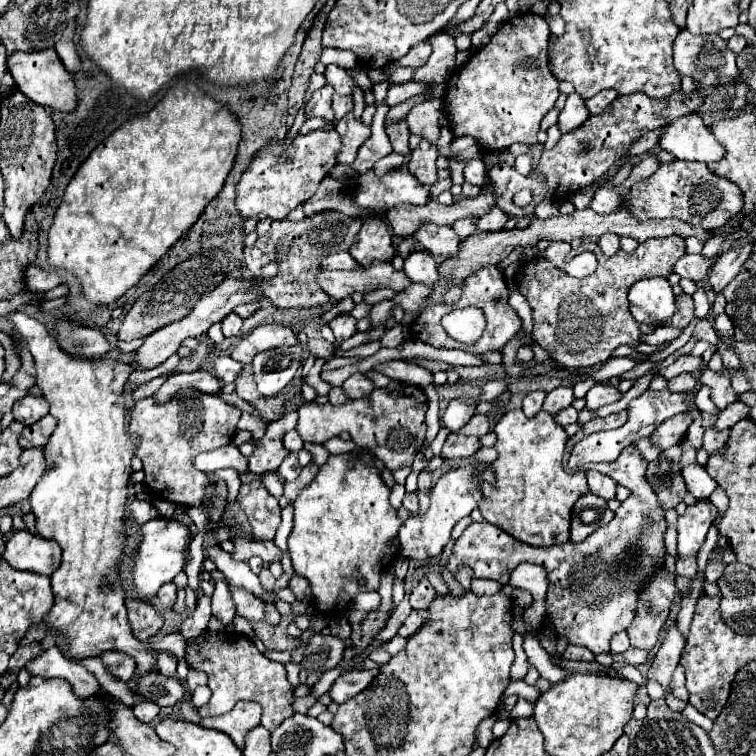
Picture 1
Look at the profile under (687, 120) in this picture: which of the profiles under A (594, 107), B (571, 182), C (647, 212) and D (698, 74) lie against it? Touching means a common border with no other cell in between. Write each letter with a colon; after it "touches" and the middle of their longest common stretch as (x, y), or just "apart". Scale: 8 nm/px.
A: apart
B: touches (679, 116)
C: touches (690, 160)
D: apart

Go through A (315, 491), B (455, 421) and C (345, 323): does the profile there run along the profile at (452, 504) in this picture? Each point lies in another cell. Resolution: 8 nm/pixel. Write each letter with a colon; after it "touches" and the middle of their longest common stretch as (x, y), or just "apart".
A: touches (397, 537)
B: apart
C: apart

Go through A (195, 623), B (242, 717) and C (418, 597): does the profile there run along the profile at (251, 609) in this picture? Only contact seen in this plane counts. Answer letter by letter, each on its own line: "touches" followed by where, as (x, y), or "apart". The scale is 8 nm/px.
A: apart
B: apart
C: apart

